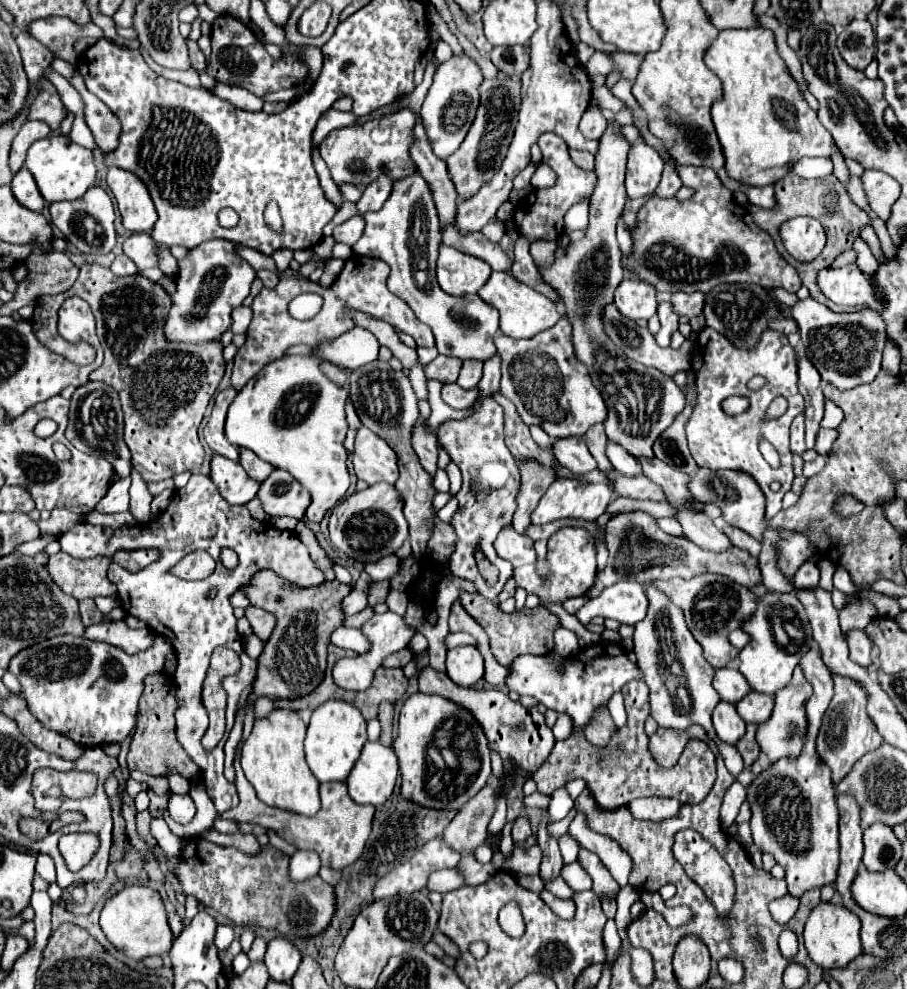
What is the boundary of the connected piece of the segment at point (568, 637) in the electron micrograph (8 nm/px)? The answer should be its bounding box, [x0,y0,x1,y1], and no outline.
[554,625,580,657]

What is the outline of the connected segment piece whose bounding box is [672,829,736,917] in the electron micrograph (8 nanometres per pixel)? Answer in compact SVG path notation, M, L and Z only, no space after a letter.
M686 829L678 832L674 838L674 857L676 861L684 867L684 871L702 887L702 891L706 891L706 897L712 901L712 905L716 907L718 915L728 915L732 913L732 903L734 903L734 879L732 879L732 869L728 869L728 863L716 853L716 849L704 841L700 834L693 829Z

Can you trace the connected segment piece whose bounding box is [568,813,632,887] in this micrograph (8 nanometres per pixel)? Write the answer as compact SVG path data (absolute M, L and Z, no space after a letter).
M578 813L574 817L568 833L572 837L576 837L582 847L594 851L602 859L606 869L612 873L612 879L616 879L616 883L620 887L624 887L628 883L628 875L630 875L630 869L632 869L632 859L612 839L592 831L584 813Z

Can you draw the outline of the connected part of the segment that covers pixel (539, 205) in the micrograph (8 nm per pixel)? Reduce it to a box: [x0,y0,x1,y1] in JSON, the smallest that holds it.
[514,133,596,239]

